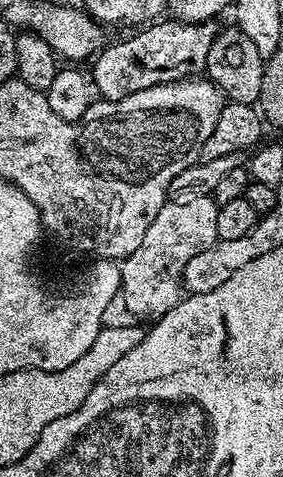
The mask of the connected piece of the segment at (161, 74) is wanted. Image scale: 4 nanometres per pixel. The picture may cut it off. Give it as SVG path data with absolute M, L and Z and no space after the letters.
M157 20L143 28L137 29L129 38L121 42L105 45L95 55L91 63L90 81L95 93L101 99L117 102L134 92L142 92L142 88L154 88L163 82L181 82L184 78L199 75L206 67L206 56L210 56L210 48L216 43L218 26L215 21L211 22L181 22L179 20Z

